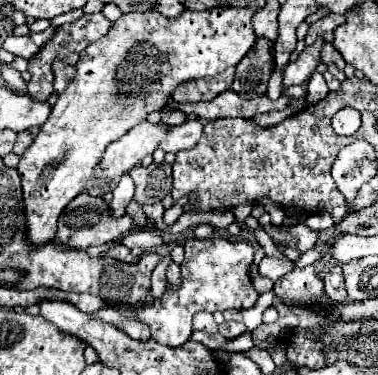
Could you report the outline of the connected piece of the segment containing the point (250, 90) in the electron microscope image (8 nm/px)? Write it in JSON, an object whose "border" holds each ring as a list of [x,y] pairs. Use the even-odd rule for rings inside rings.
{"border":[[[258,37],[248,55],[244,55],[244,59],[236,65],[232,89],[246,99],[260,97],[262,93],[266,93],[272,71],[272,41],[266,37]]]}

